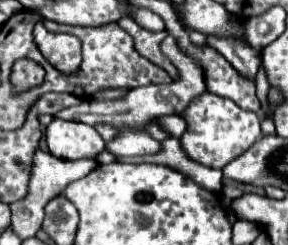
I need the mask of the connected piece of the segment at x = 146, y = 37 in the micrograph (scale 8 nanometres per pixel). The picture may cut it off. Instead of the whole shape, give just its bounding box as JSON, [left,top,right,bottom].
[125,22,179,80]

